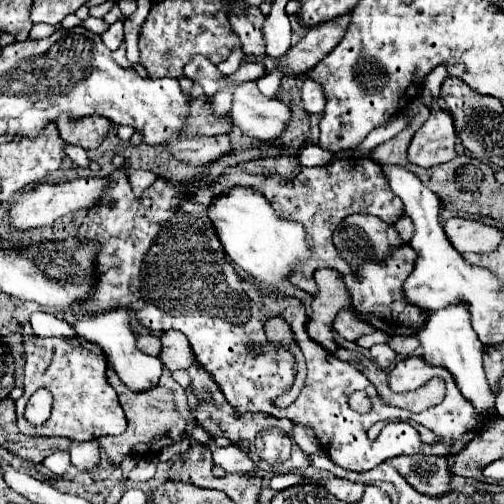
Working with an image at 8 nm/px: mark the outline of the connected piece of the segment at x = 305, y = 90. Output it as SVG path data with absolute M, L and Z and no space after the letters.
M305 78L305 82L303 82L301 100L303 100L303 108L309 114L321 114L325 110L325 104L327 104L323 86L319 86L317 82L313 82L311 78Z

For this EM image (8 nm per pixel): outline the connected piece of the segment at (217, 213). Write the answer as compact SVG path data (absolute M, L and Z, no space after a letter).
M235 186L229 192L219 194L207 212L225 254L241 266L255 284L267 290L267 286L277 286L281 278L287 278L291 268L309 256L305 242L305 230L297 222L285 222L275 218L267 198L253 188Z

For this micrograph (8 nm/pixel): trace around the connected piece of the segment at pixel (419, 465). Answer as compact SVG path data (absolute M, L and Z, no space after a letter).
M419 452L411 456L401 454L389 458L387 464L391 464L417 492L427 496L443 496L449 492L451 474L447 472L447 458L427 456Z

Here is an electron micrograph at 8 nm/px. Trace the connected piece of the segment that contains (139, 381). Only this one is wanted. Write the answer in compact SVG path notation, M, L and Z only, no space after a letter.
M109 310L109 314L95 314L91 318L77 318L73 322L73 328L77 330L77 336L87 338L89 342L95 342L105 352L109 364L115 366L117 376L121 382L133 390L133 392L147 392L153 390L159 384L161 378L161 360L147 356L135 348L137 336L129 328L129 310Z

